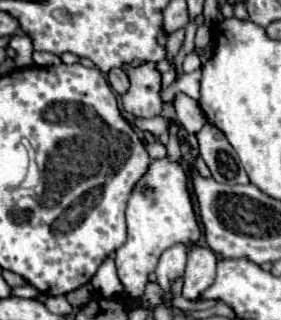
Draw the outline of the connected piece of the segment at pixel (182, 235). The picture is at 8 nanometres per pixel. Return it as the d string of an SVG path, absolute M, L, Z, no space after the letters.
M166 157L150 163L146 175L136 183L130 195L126 225L128 239L120 249L116 249L116 267L122 285L132 297L136 297L142 295L150 271L156 269L160 255L168 247L176 243L192 245L200 237L200 229L190 203L190 193L186 187L186 169L182 163L170 163Z

